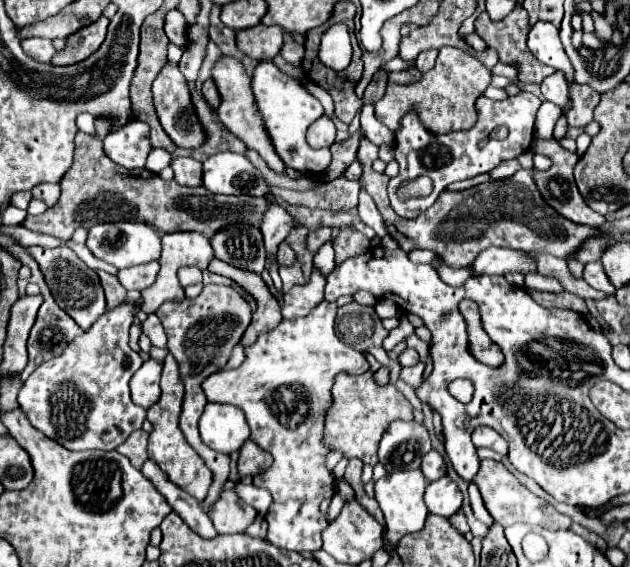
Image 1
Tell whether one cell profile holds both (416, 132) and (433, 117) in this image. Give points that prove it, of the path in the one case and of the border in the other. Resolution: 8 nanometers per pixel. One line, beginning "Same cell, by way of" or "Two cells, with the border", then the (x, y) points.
Two cells, with the border (394, 132), (398, 129), (402, 117), (408, 111), (416, 110), (428, 131), (435, 134), (443, 134)

